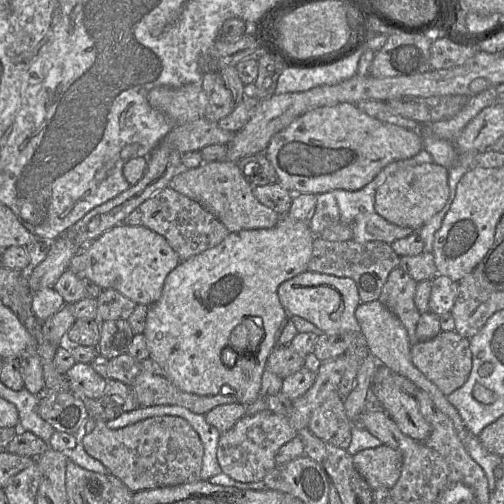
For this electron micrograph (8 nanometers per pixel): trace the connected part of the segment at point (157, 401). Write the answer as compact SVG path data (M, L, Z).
M150 357L141 362L140 372L130 387L141 407L178 405L193 413L205 415L218 405L237 402L234 394L221 393L202 396L178 389L166 377L162 368Z

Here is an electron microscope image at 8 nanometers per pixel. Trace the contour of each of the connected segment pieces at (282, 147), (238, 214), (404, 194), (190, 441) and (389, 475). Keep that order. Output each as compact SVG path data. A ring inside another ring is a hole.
M340 103L312 109L297 117L271 138L264 151L278 177L278 183L291 193L320 194L335 189L359 190L389 163L415 156L423 149L418 130L409 130L380 121L362 112L356 104Z
M227 160L204 162L197 168L179 172L170 180L168 186L215 215L230 233L272 228L280 219L277 212L258 201L253 193L254 186L244 178L237 162Z
M434 162L400 169L375 191L375 211L397 226L419 230L445 205L449 196L448 170Z
M155 416L115 430L109 429L103 419L97 418L94 429L80 437L80 442L91 457L100 461L110 474L117 477L133 493L200 480L204 454L203 445L198 433L182 417Z
M384 444L353 456L353 464L372 490L391 489L399 479L402 454Z

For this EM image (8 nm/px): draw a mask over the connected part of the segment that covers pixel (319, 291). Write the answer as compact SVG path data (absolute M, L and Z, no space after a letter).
M306 270L284 281L278 287L278 297L288 317L299 316L313 323L321 333L352 334L352 341L344 352L346 368L338 386L339 395L354 388L358 370L370 353L355 310L361 303L356 283L347 277Z

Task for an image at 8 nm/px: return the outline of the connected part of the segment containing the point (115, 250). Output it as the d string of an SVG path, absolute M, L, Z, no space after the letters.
M118 224L86 246L84 276L103 290L114 289L137 305L151 305L161 295L167 275L180 263L167 240L145 226Z

